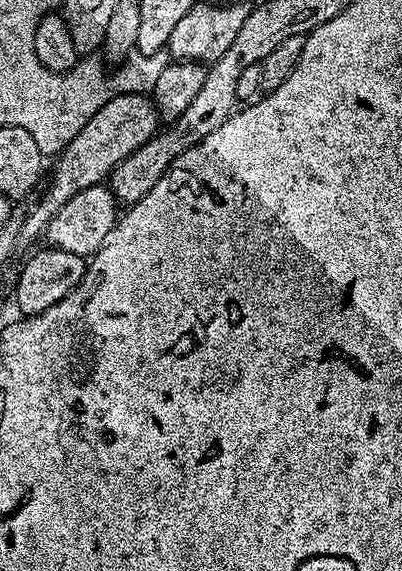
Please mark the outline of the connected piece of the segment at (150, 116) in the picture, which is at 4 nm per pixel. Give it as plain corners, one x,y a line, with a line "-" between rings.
148,94
112,95
105,107
101,107
101,111
97,111
97,115
93,115
93,119
89,119
89,123
85,123
85,127
81,127
81,131
77,131
77,135
73,135
73,139
69,139
67,146
54,158
55,170
51,173
51,182
43,198
31,210
26,210
23,225
19,228
18,244
27,245
38,233
40,236
46,230
49,219
69,199
73,199
73,195
100,184
111,170
116,169
126,157
133,155
133,151
140,149
160,128
159,109

